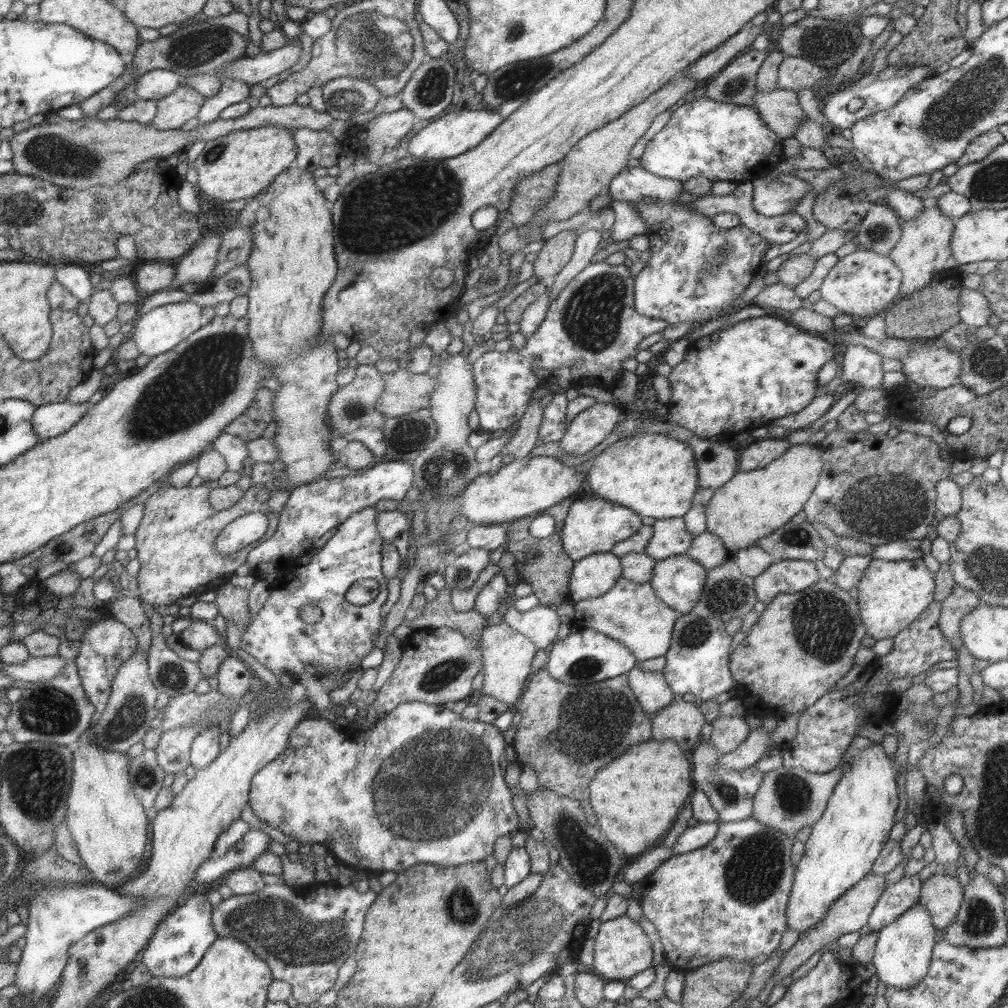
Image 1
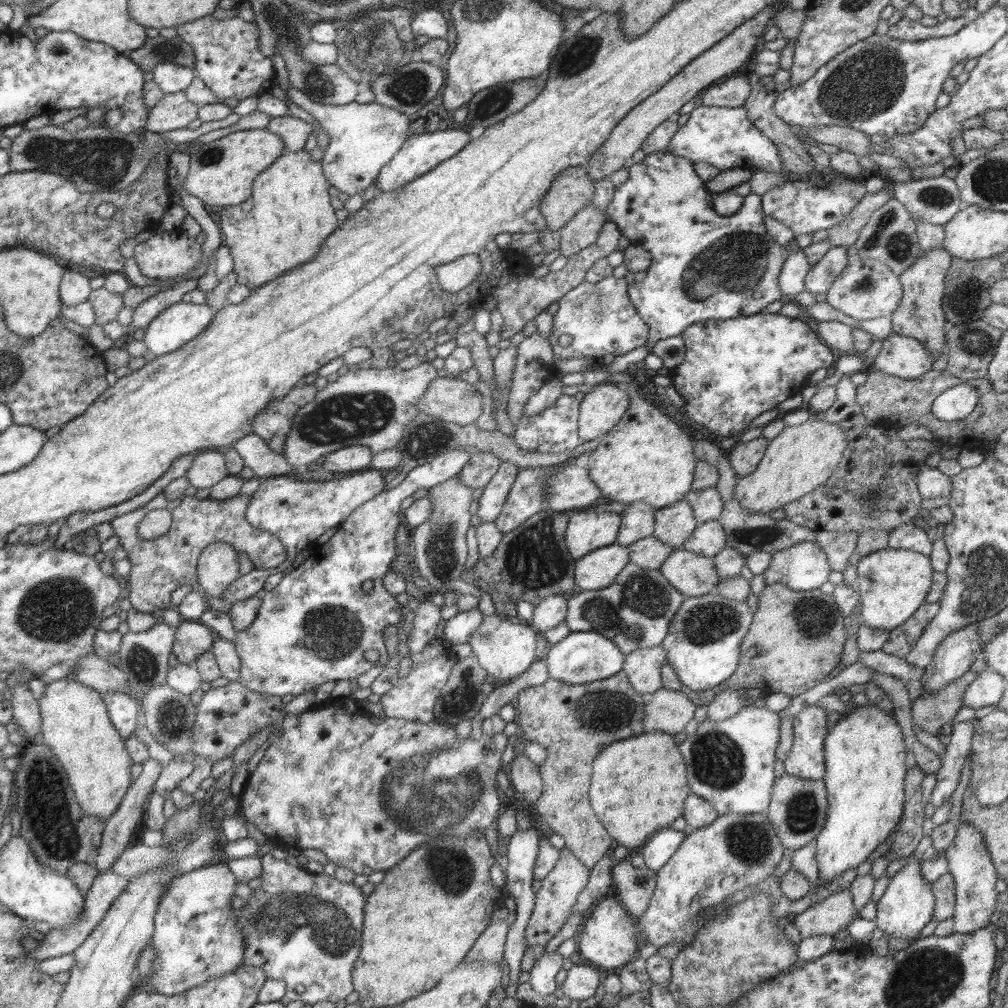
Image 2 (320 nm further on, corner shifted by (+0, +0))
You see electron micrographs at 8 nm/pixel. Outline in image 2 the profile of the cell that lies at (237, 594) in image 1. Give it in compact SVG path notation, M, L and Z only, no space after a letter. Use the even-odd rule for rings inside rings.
M221 541L211 543L197 557L197 587L203 595L217 598L231 581L240 578L237 568L237 551L231 545Z

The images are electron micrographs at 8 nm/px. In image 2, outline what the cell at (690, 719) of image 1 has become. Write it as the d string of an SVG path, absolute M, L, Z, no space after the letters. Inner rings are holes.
M658 688L645 697L644 718L645 733L667 733L680 738L685 724L693 718L695 704L681 691Z

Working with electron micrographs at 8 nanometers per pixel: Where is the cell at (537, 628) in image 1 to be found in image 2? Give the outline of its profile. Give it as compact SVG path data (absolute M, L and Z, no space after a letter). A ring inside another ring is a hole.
M562 595L543 598L534 606L529 625L535 631L542 633L550 628L555 628L560 622L565 622L566 602Z

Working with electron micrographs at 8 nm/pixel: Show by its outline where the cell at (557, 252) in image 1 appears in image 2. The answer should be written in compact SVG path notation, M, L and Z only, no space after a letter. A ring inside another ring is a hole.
M593 204L579 209L575 216L559 229L560 254L567 257L593 244L606 220L606 215Z

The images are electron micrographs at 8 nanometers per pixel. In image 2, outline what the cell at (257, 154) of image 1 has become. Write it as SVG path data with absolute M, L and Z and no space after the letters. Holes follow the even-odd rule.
M259 128L231 132L197 146L191 154L191 165L184 180L184 188L208 208L212 206L235 207L251 194L252 182L282 152L283 141L278 134Z

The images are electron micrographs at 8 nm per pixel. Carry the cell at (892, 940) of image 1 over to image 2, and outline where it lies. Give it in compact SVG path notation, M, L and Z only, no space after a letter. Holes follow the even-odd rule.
M907 857L903 867L891 878L876 904L875 922L877 928L889 937L908 939L913 942L927 922L932 919L934 894L929 882L921 878L920 860Z

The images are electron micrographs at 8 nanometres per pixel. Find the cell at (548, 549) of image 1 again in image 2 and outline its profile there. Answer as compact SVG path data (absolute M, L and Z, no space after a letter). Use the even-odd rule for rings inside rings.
M540 510L503 534L498 547L489 556L478 558L472 567L466 567L460 579L487 593L493 601L496 614L513 620L516 620L513 601L523 600L535 606L547 596L563 595L573 590L575 560L571 558L564 541L570 515L567 511Z

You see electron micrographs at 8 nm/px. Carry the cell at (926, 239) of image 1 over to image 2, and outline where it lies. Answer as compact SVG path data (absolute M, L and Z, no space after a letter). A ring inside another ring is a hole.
M942 247L923 250L920 257L898 275L902 286L902 297L897 309L891 314L891 324L894 334L915 338L933 359L941 355L945 340L945 330L948 327L942 310L942 296L944 293L944 278L950 265L952 256Z

